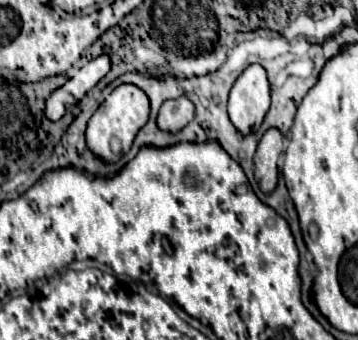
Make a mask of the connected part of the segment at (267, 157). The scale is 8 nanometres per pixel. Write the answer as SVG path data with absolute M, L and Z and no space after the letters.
M275 128L267 130L255 152L255 178L265 194L271 194L277 188L279 180L277 162L281 152L283 152L283 136Z

